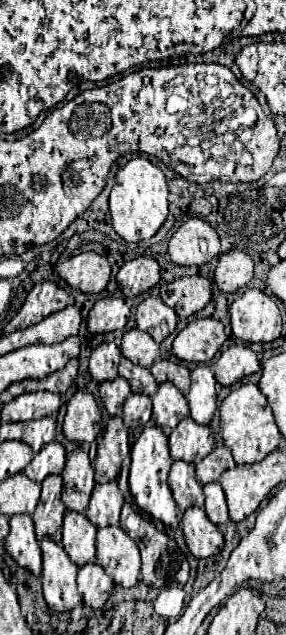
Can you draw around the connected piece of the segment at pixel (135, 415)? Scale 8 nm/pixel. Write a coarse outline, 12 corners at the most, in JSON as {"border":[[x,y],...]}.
{"border":[[129,395],[123,421],[137,429],[151,419],[151,397]]}

